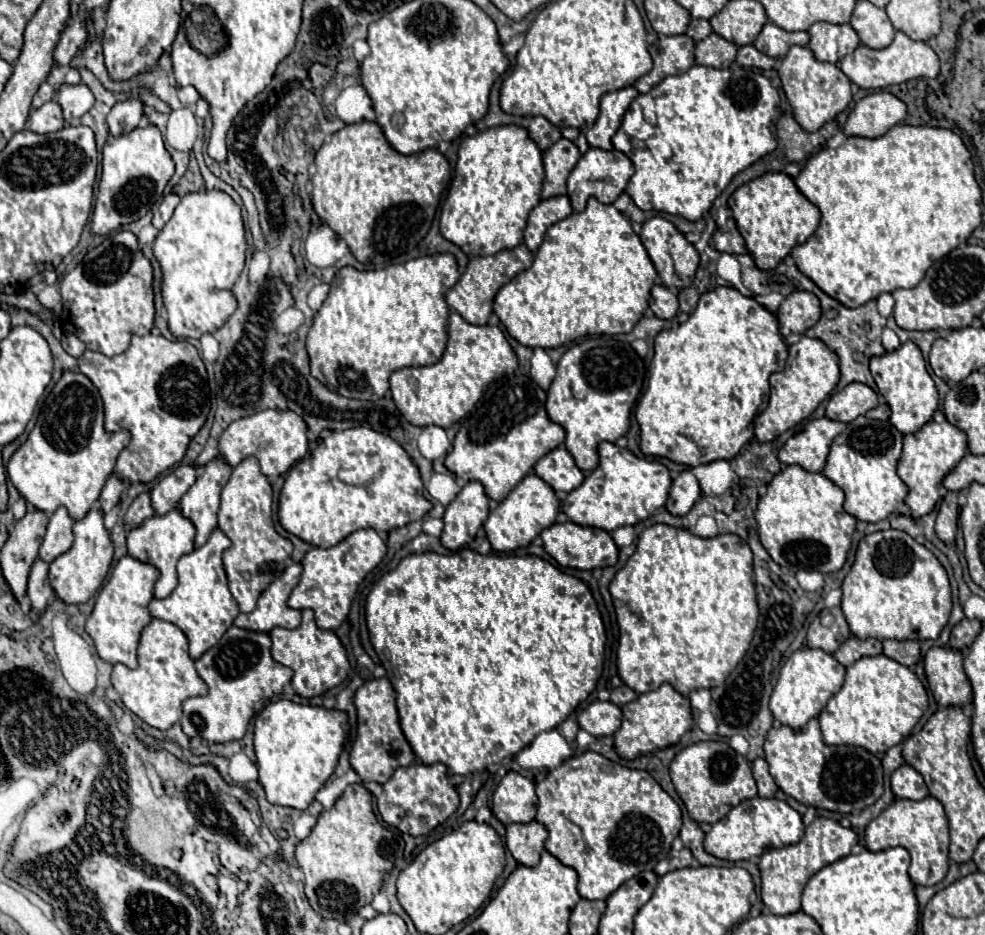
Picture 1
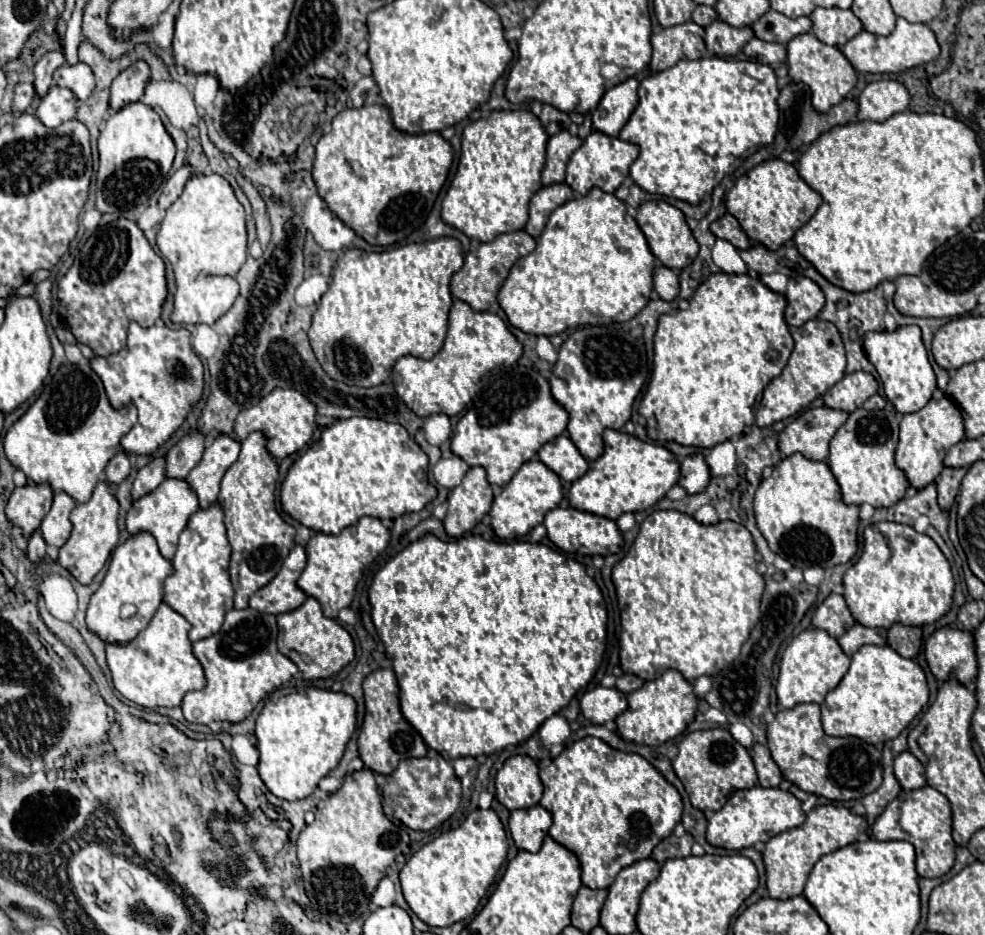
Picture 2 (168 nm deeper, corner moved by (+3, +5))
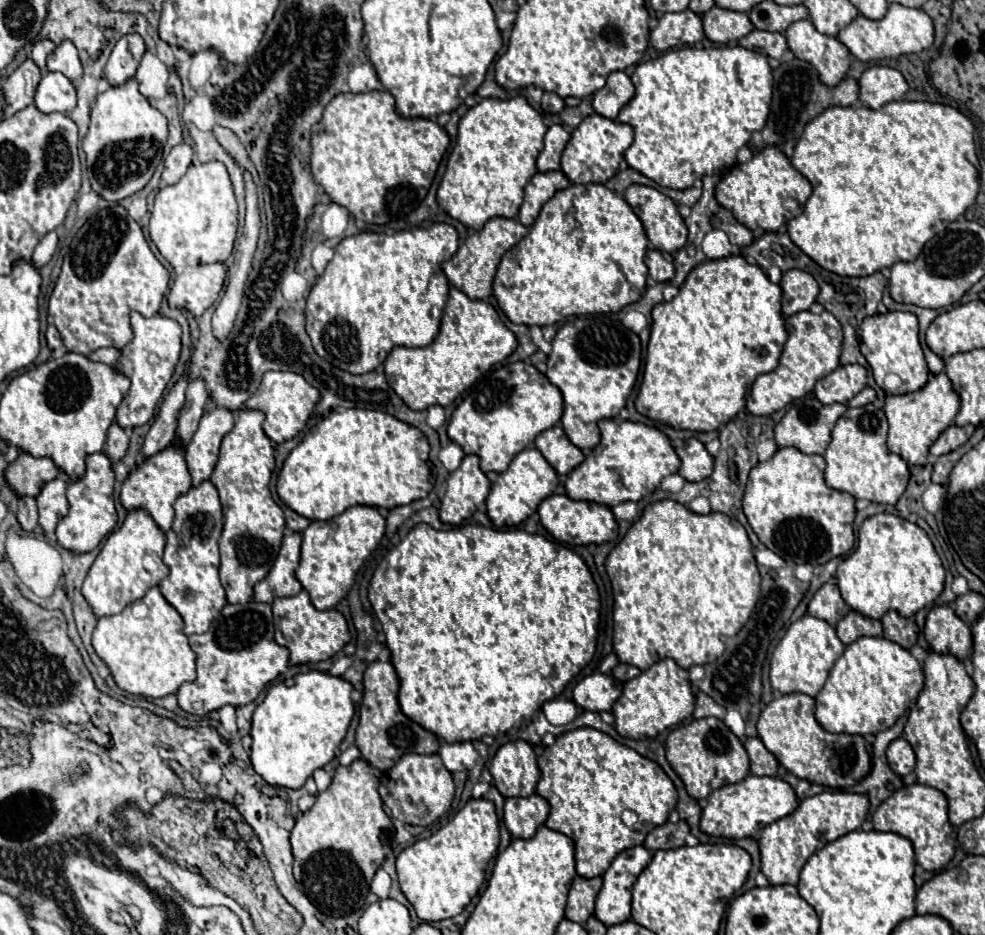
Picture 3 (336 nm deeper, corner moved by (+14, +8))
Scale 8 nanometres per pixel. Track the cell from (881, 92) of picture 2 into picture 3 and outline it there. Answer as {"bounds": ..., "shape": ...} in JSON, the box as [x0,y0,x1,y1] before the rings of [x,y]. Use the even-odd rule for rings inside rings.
{"bounds":[859,64,909,108],"shape":[[[881,64],[869,66],[859,78],[859,86],[859,100],[867,108],[881,108],[889,100],[901,100],[909,88],[899,70]]]}

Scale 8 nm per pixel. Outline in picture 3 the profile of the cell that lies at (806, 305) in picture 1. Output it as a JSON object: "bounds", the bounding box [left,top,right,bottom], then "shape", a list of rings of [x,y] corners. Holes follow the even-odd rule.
{"bounds":[781,270,819,316],"shape":[[[803,270],[783,272],[781,288],[783,288],[783,314],[787,316],[809,310],[819,294],[817,280]]]}

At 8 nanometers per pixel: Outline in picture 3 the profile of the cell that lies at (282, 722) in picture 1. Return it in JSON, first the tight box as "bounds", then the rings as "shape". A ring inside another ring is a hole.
{"bounds":[251,670,355,788],"shape":[[[319,670],[271,686],[253,714],[251,764],[255,772],[273,786],[301,788],[317,768],[335,758],[355,714],[351,690],[351,682]]]}

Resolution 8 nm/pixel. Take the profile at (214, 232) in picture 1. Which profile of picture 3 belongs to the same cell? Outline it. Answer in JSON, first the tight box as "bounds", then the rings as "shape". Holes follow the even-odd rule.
{"bounds":[149,160,237,316],"shape":[[[217,160],[191,164],[177,184],[163,186],[157,192],[149,234],[176,274],[167,298],[169,306],[189,308],[199,316],[219,298],[219,292],[201,290],[201,264],[223,262],[226,266],[237,234],[237,212],[237,200],[227,168]]]}

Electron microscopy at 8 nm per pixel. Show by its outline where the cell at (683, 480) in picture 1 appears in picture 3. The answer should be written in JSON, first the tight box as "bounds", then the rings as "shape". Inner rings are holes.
{"bounds":[677,438,713,480],"shape":[[[697,438],[685,440],[683,446],[677,448],[677,454],[681,456],[681,468],[679,474],[689,480],[705,480],[713,472],[713,456],[707,452],[705,444]]]}

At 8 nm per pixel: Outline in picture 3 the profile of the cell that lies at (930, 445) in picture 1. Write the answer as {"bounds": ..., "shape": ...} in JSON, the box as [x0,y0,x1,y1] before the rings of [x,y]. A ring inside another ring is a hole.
{"bounds":[885,372,961,466],"shape":[[[939,372],[929,378],[929,382],[907,394],[889,394],[885,400],[885,414],[889,418],[889,436],[887,446],[891,452],[899,454],[909,466],[915,464],[927,464],[929,448],[933,440],[955,420],[955,414],[959,412],[961,400],[959,394],[953,390],[951,380],[945,372]]]}

